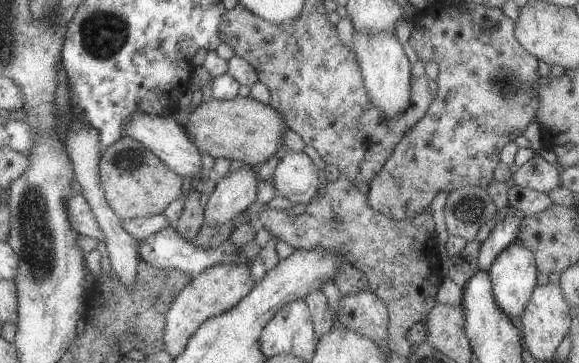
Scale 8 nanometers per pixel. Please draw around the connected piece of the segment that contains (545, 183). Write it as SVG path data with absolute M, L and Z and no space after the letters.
M533 156L527 163L521 165L515 174L511 175L515 185L530 188L540 193L548 193L551 189L559 187L559 165L552 166L539 156Z

